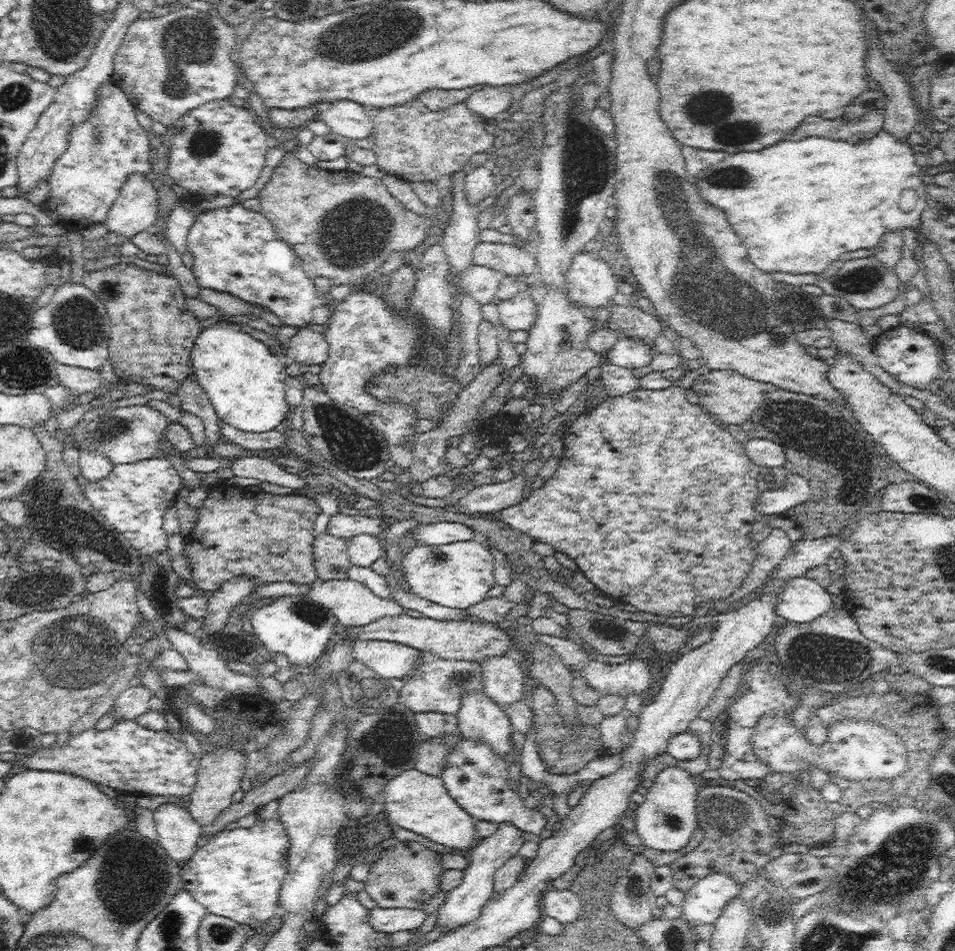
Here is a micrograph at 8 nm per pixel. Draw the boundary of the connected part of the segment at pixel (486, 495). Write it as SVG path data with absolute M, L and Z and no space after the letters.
M524 471L516 472L514 478L510 478L506 482L497 482L490 484L483 484L474 487L466 496L462 497L457 503L459 510L466 510L471 513L493 513L497 510L518 504L523 500L522 492L526 488L526 479L524 479Z

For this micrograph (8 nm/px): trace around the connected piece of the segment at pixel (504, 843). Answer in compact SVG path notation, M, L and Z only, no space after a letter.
M500 823L494 834L478 839L476 844L468 852L468 866L463 870L464 876L460 885L452 888L445 898L445 903L438 908L436 925L441 925L449 931L474 922L481 913L482 907L491 899L494 893L495 872L504 866L504 863L514 855L524 844L523 831L510 823Z

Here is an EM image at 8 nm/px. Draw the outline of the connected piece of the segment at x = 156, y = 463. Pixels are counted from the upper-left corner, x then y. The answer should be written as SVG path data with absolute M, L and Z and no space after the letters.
M163 454L130 464L113 464L107 477L86 482L83 490L95 514L116 528L141 556L147 558L168 550L167 535L162 529L163 518L166 508L175 502L183 486L182 478Z

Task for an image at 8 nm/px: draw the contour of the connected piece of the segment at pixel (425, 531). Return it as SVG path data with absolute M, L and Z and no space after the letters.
M436 522L436 524L419 524L410 531L415 540L422 546L440 546L452 542L473 540L471 526L458 522Z

